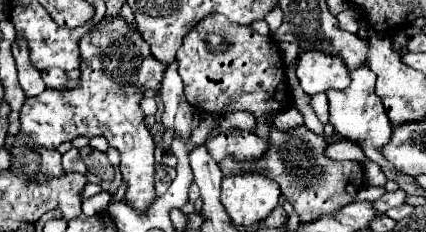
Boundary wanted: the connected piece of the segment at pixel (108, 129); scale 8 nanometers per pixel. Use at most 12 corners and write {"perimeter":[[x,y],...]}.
{"perimeter":[[122,18],[80,42],[82,84],[32,96],[44,148],[106,136],[126,202],[146,212],[154,142],[140,110],[164,66]]}

